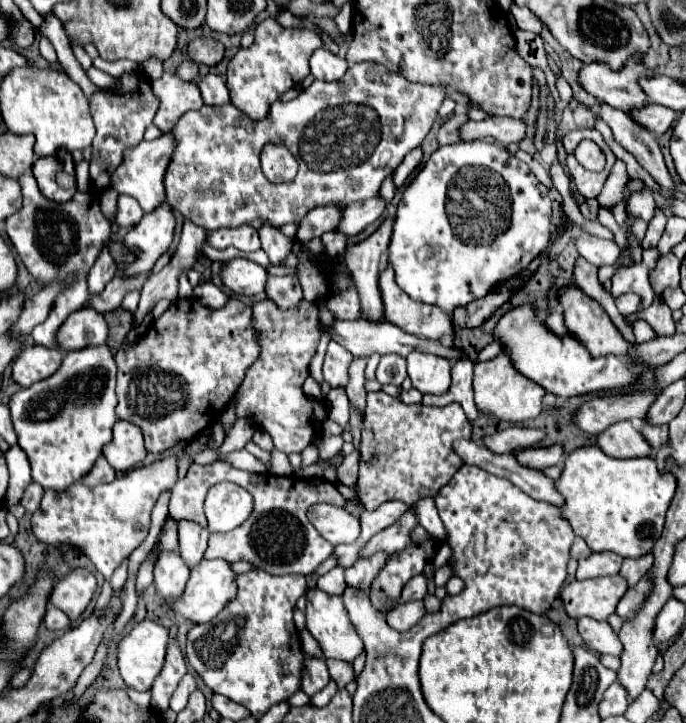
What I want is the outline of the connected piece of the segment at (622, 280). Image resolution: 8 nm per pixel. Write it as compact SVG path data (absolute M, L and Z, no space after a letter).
M646 249L642 263L634 263L632 267L620 269L612 277L610 295L616 299L624 293L636 293L642 297L642 309L648 309L652 305L652 299L654 299L654 291L650 287L648 273L656 267L656 259L658 259L656 249Z

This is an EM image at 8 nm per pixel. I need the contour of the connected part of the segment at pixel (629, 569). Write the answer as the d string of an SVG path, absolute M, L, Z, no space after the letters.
M652 551L638 557L636 561L634 559L624 559L620 575L626 575L626 581L630 583L630 587L634 587L634 583L638 583L638 579L642 579L642 575L652 567L652 563L654 563Z

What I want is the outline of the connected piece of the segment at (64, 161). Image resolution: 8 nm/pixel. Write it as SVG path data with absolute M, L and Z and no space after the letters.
M58 149L52 157L40 157L34 163L34 177L40 191L58 203L70 201L76 193L74 161L66 149Z

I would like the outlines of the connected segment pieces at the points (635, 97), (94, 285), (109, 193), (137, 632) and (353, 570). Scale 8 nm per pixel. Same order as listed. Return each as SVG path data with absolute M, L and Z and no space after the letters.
M638 57L630 59L622 71L608 71L604 63L584 65L578 71L578 81L586 93L598 99L598 103L606 103L628 113L630 107L646 105L646 95L642 95L642 89L638 87L638 79L642 75L652 75L652 71Z
M108 239L104 245L102 245L102 251L94 263L94 267L90 269L90 275L88 275L88 287L90 287L90 295L98 295L102 293L102 289L106 287L106 283L116 275L116 263L114 263L114 257L110 255L110 245L114 241Z
M112 188L106 189L100 197L100 208L106 219L114 219L117 211L119 194Z
M138 621L132 625L132 629L118 641L116 655L118 655L118 669L126 685L144 691L152 687L158 671L162 671L164 655L166 655L166 645L168 645L168 629L162 627L156 621Z
M378 551L370 557L364 557L364 559L358 559L352 567L348 567L344 573L346 573L346 583L348 585L354 585L362 591L368 591L372 581L376 579L376 575L380 573L380 569L386 565L388 561L388 553L384 551Z

